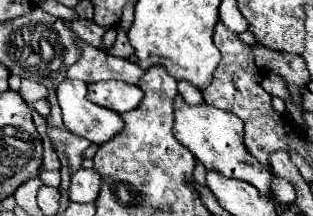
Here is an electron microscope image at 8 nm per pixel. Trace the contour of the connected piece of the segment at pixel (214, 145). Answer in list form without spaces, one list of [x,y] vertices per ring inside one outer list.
[[[176,96],[174,100],[174,136],[178,142],[182,142],[204,166],[206,170],[216,170],[226,178],[244,180],[260,190],[262,196],[270,198],[272,190],[272,170],[264,164],[260,164],[250,152],[246,152],[244,146],[244,126],[238,116],[226,110],[218,110],[214,106],[188,106],[182,96]]]

